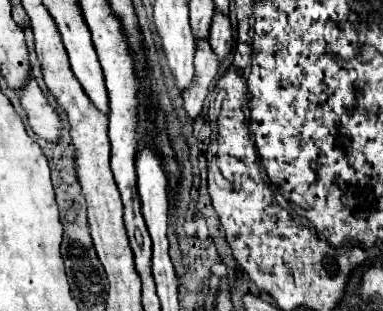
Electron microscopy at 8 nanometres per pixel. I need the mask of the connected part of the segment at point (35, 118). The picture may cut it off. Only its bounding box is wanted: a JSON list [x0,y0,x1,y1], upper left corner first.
[21,80,63,142]

